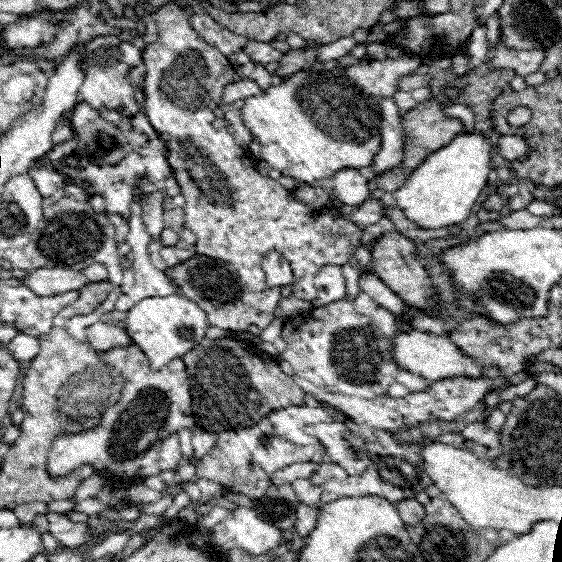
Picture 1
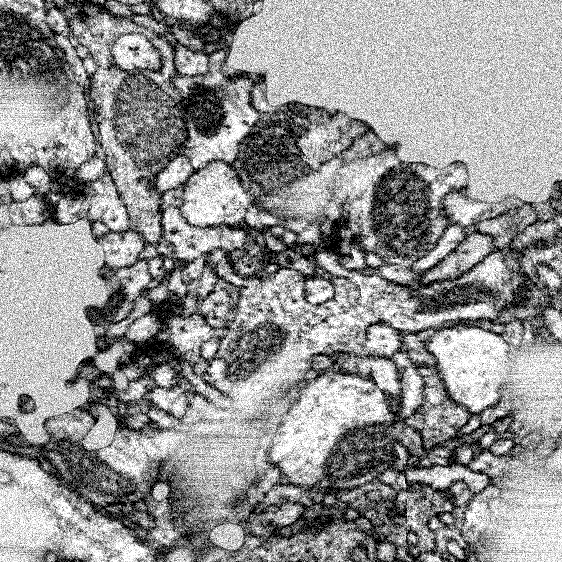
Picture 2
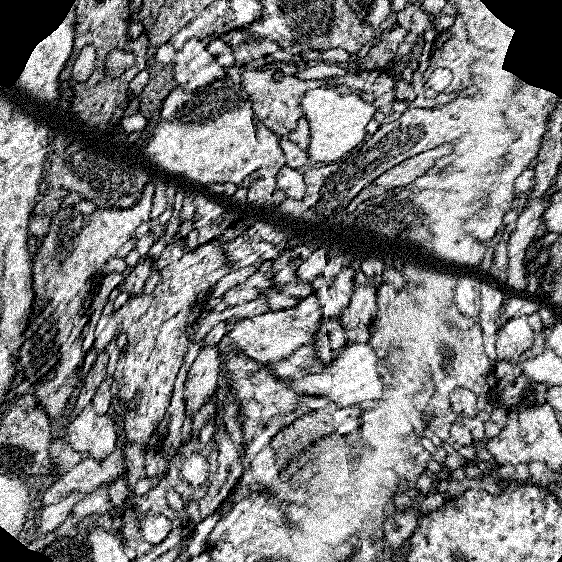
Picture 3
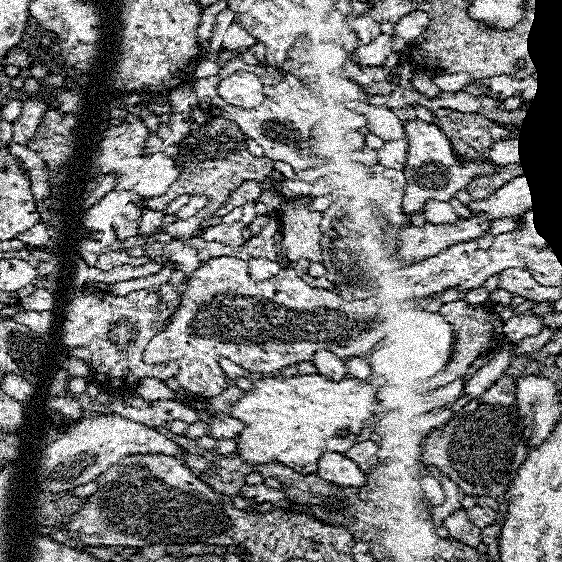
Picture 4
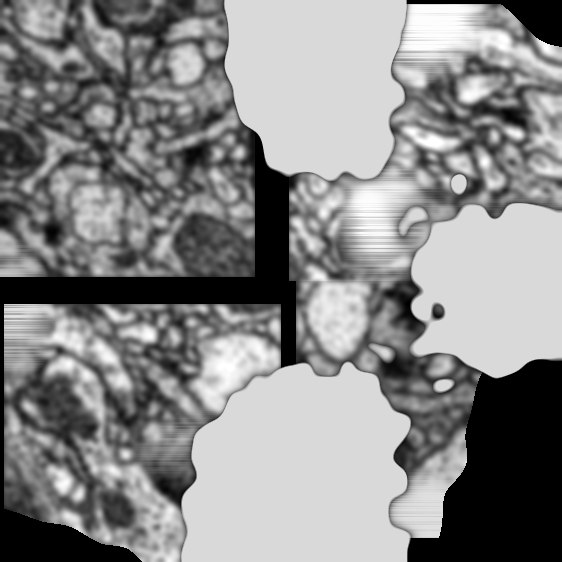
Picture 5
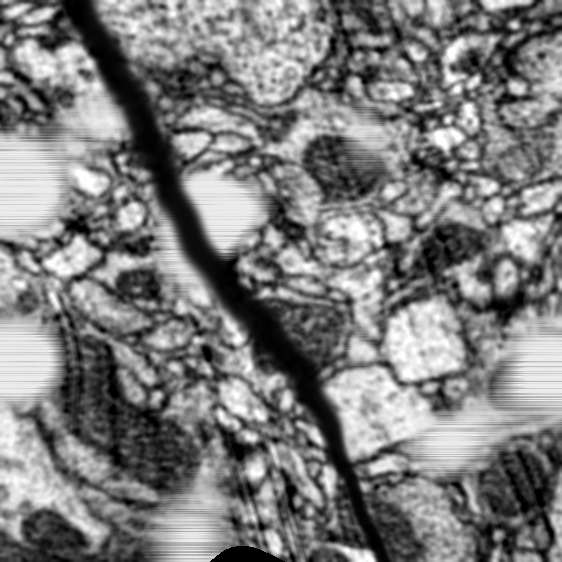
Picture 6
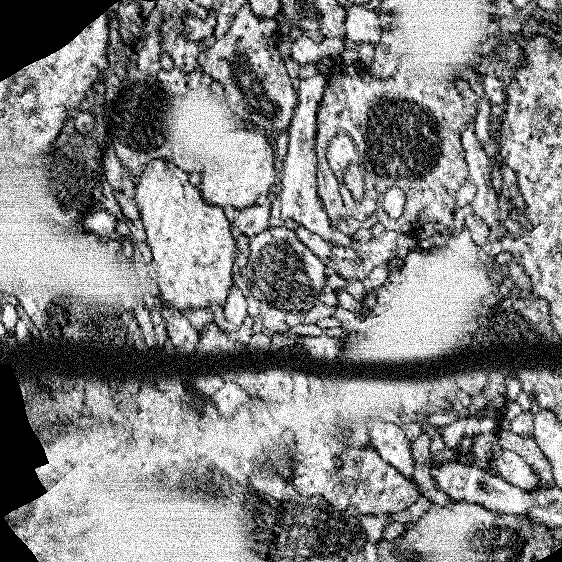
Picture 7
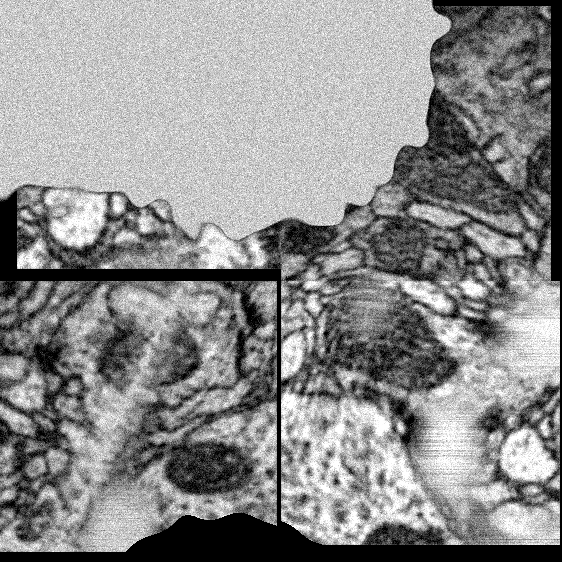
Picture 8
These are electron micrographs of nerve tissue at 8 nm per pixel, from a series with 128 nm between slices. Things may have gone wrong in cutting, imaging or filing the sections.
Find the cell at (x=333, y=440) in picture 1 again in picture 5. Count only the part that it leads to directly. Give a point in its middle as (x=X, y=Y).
(x=468, y=92)

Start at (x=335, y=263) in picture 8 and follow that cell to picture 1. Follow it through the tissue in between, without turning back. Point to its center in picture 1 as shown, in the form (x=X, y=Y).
(x=52, y=280)

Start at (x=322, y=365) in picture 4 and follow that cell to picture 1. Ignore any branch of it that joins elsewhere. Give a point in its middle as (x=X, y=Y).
(x=349, y=186)

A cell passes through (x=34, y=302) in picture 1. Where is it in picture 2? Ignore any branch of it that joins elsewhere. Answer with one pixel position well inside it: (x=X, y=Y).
(x=76, y=208)

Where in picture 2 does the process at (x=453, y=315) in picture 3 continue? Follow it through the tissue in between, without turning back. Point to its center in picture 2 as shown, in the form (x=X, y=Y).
(x=284, y=167)

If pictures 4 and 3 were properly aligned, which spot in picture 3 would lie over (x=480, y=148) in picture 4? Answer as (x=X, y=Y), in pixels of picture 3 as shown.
(x=522, y=185)

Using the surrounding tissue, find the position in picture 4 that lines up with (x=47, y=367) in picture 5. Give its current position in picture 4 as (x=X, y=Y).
(x=114, y=490)

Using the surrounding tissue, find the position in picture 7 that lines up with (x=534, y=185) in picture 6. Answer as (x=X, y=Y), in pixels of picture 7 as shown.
(x=274, y=9)

